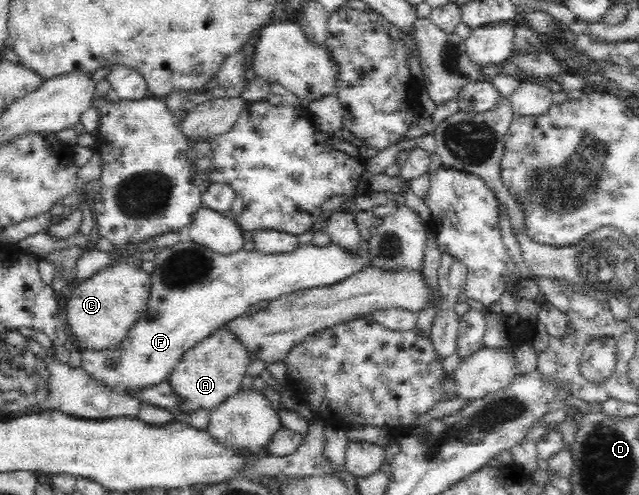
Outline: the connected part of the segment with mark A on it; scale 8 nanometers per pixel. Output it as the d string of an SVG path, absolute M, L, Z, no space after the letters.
M221 325L211 335L188 349L168 377L173 390L183 398L180 413L191 413L198 409L210 411L228 397L242 391L241 382L246 376L251 358L247 346L227 325Z

